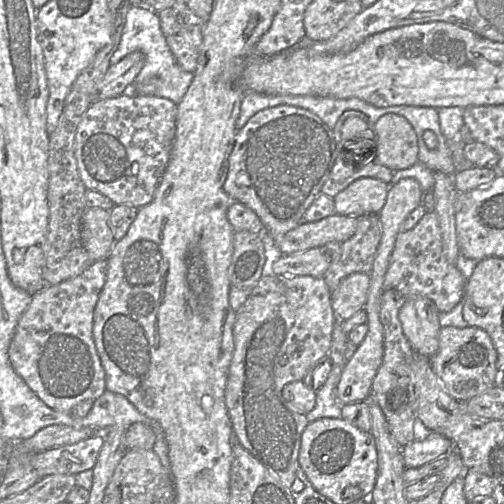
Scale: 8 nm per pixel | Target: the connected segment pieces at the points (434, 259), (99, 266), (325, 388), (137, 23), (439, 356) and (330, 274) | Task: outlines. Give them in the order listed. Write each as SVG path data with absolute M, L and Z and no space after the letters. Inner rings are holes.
M427 210L413 229L398 233L385 274L383 291L394 289L404 298L426 297L440 313L445 313L463 299L466 282L457 266L450 264L443 253L439 220L434 210Z
M108 259L92 262L81 274L56 285L46 284L32 295L31 302L20 317L9 345L8 357L14 371L50 408L71 413L80 401L96 400L106 390L105 370L98 355L94 337L94 310L106 282Z
M332 365L325 383L316 391L314 408L306 414L308 422L320 418L341 418L340 408L344 404L336 398L336 387L342 368Z
M131 5L125 17L119 46L110 58L110 65L117 64L126 55L135 51L144 54L145 63L128 92L164 97L178 105L189 89L194 75L177 63L161 29L159 14L147 7Z
M467 326L440 328L438 350L430 358L431 366L444 389L454 399L465 403L500 383L497 352L489 334L480 328Z
M378 214L358 218L354 235L342 243L340 255L323 276L331 293L347 276L358 272L370 275L372 272L382 238L381 222Z

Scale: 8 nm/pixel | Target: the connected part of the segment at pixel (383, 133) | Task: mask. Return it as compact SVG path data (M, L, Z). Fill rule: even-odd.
M393 113L385 114L376 122L375 129L375 163L393 172L417 163L417 135L406 118Z

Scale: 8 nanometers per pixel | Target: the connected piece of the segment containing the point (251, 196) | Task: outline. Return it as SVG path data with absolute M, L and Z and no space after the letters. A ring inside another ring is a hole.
M279 105L254 114L236 132L234 147L229 155L229 168L223 184L230 199L241 202L260 218L264 232L275 240L303 222L303 215L329 178L336 161L333 130L313 112L295 106Z

